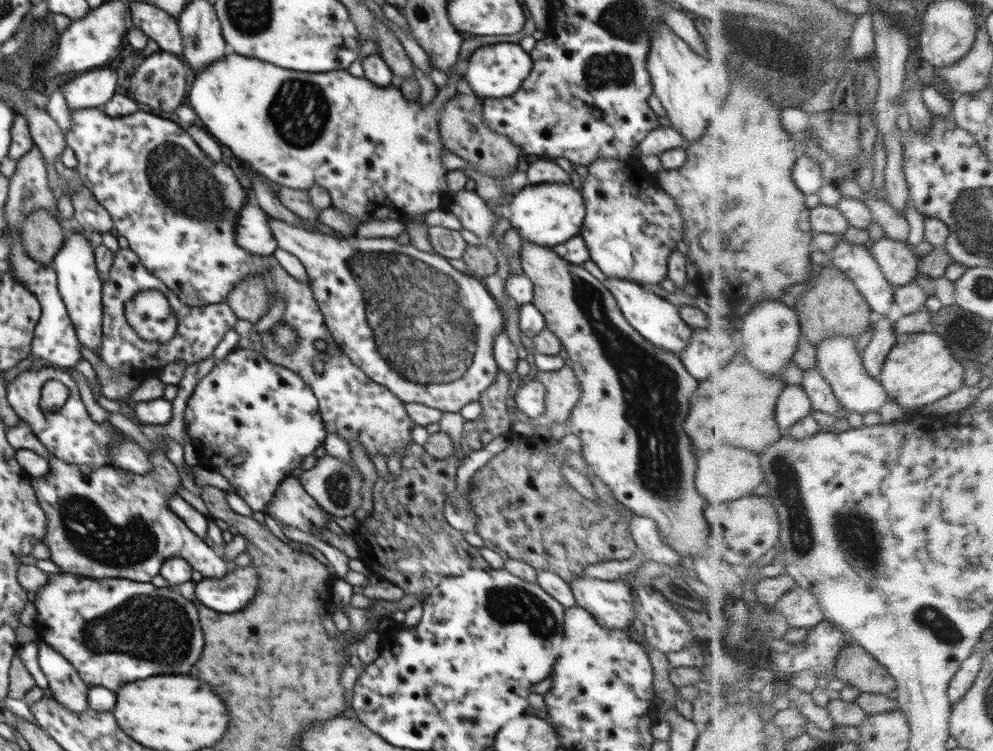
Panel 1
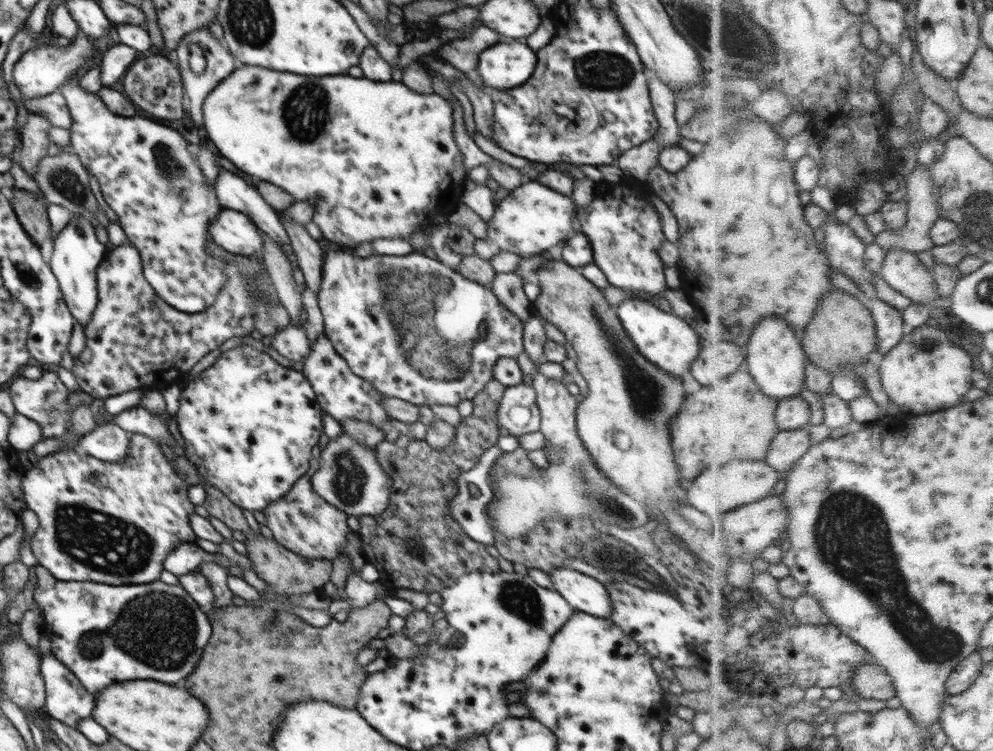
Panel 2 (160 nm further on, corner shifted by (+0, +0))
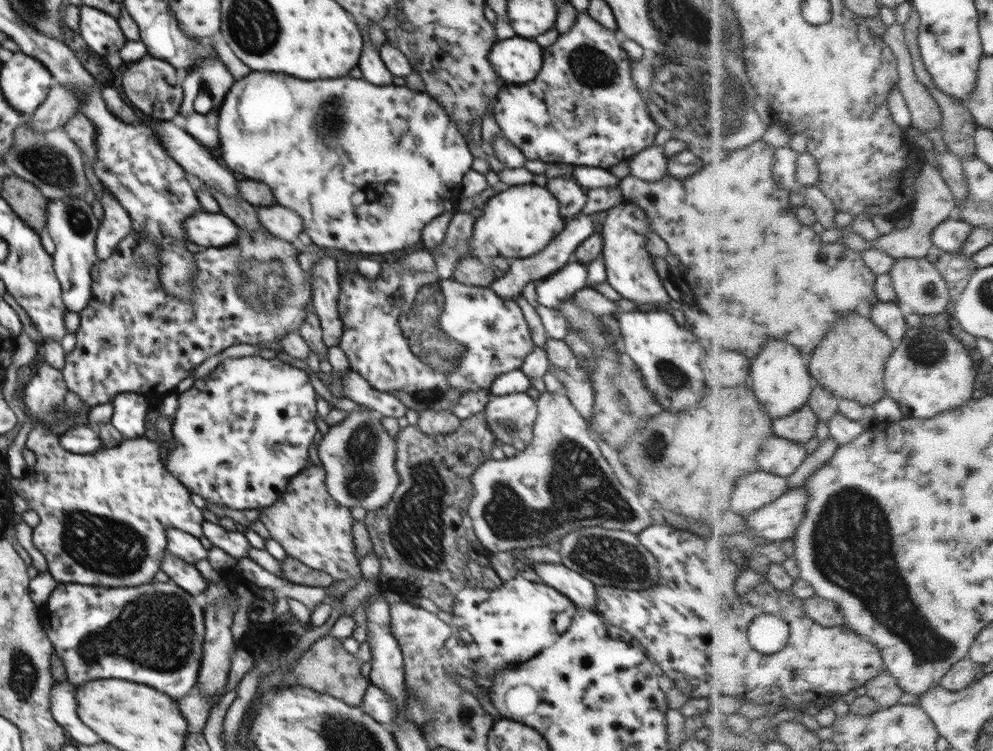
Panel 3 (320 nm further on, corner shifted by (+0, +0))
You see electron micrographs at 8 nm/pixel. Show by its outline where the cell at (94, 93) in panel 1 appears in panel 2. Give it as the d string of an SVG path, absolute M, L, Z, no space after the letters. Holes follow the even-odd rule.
M119 43L114 45L103 56L102 67L102 87L110 87L120 76L129 69L129 66L138 58L139 50L130 48L127 44Z

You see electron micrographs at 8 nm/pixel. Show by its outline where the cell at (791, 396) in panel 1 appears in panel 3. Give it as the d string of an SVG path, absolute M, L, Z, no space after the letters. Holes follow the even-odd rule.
M807 404L805 408L790 415L774 419L775 434L807 445L818 436L818 422L821 420L814 408Z

